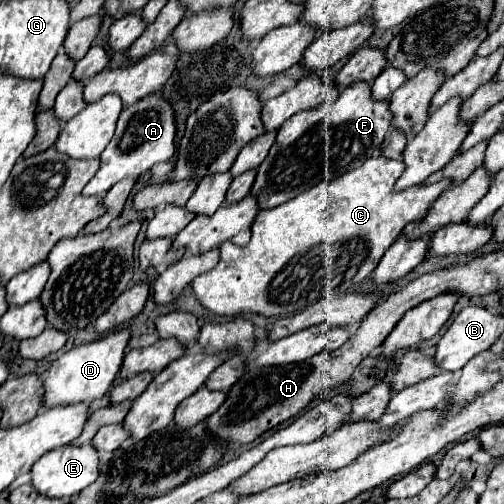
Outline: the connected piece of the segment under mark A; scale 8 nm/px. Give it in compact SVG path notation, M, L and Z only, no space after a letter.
M160 93L146 95L146 99L140 99L138 103L124 107L116 125L116 133L100 155L100 169L88 181L82 195L104 195L120 179L140 177L152 165L160 161L168 161L176 151L174 137L176 137L174 107Z

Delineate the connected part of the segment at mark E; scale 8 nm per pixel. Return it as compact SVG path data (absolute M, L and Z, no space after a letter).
M90 443L88 445L80 445L80 447L64 445L60 449L54 449L54 451L42 455L34 463L34 467L32 467L32 485L42 495L50 495L54 499L72 499L82 489L92 485L98 479L98 473L100 473L98 453L96 453L96 449Z

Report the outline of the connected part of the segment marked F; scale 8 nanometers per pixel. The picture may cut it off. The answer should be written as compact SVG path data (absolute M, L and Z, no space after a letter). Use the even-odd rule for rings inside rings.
M368 81L348 85L334 103L322 103L316 109L300 111L278 129L278 139L258 167L250 195L258 199L262 209L278 207L294 195L314 187L314 183L322 183L322 179L334 179L354 167L360 167L368 157L380 153L390 121L390 103L376 101L370 93Z

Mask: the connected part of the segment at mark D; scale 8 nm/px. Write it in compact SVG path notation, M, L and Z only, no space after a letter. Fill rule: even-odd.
M116 329L100 339L82 343L66 351L60 359L52 363L44 379L44 405L56 407L56 405L92 401L96 397L102 397L122 367L122 359L124 359L128 341L130 341L130 329Z

